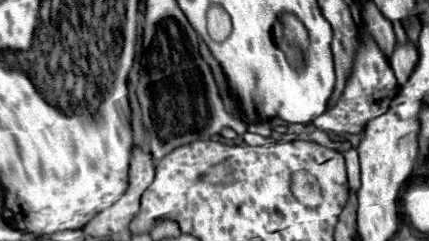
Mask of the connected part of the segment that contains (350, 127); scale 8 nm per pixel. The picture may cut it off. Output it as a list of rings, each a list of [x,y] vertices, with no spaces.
[[[362,33],[358,37],[358,53],[354,59],[354,69],[352,75],[346,83],[346,89],[340,97],[340,101],[334,105],[334,109],[322,113],[320,117],[314,119],[314,125],[322,131],[332,131],[332,133],[362,133],[366,123],[382,113],[388,111],[390,101],[398,95],[398,83],[396,77],[384,57],[384,53],[378,49],[376,41],[368,35]]]

